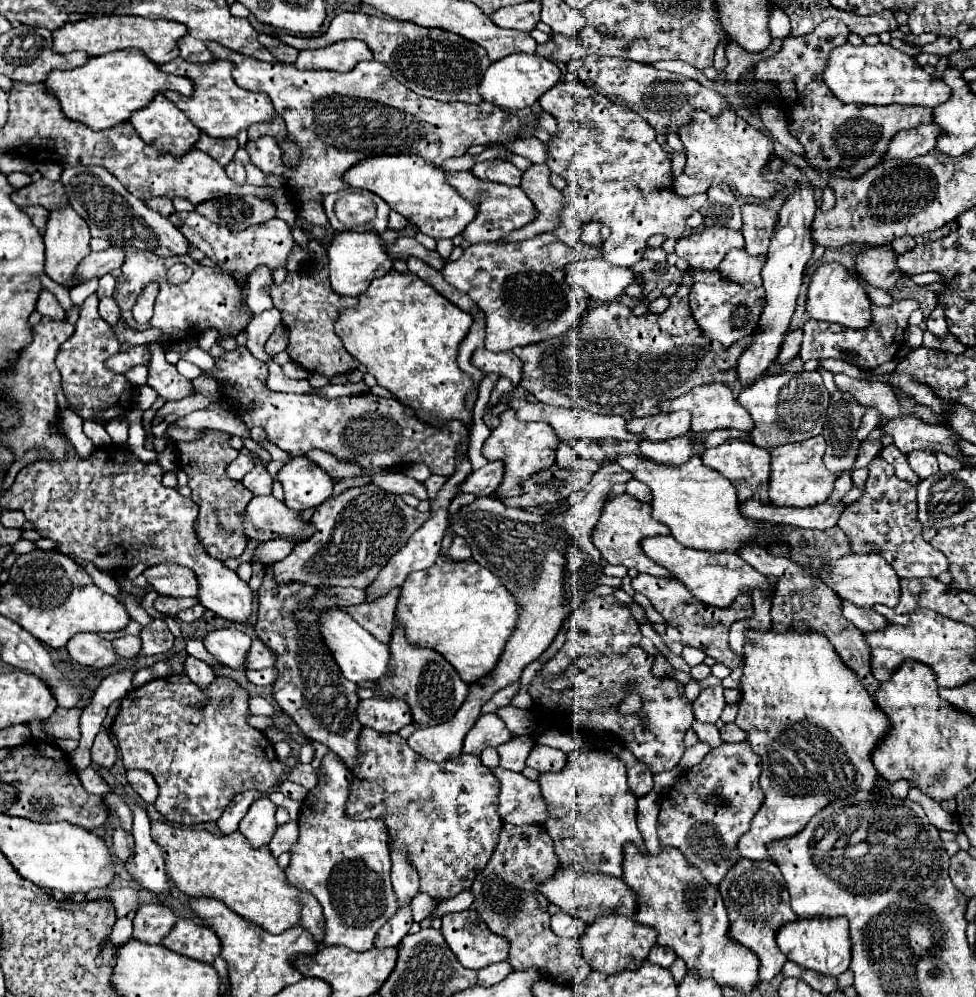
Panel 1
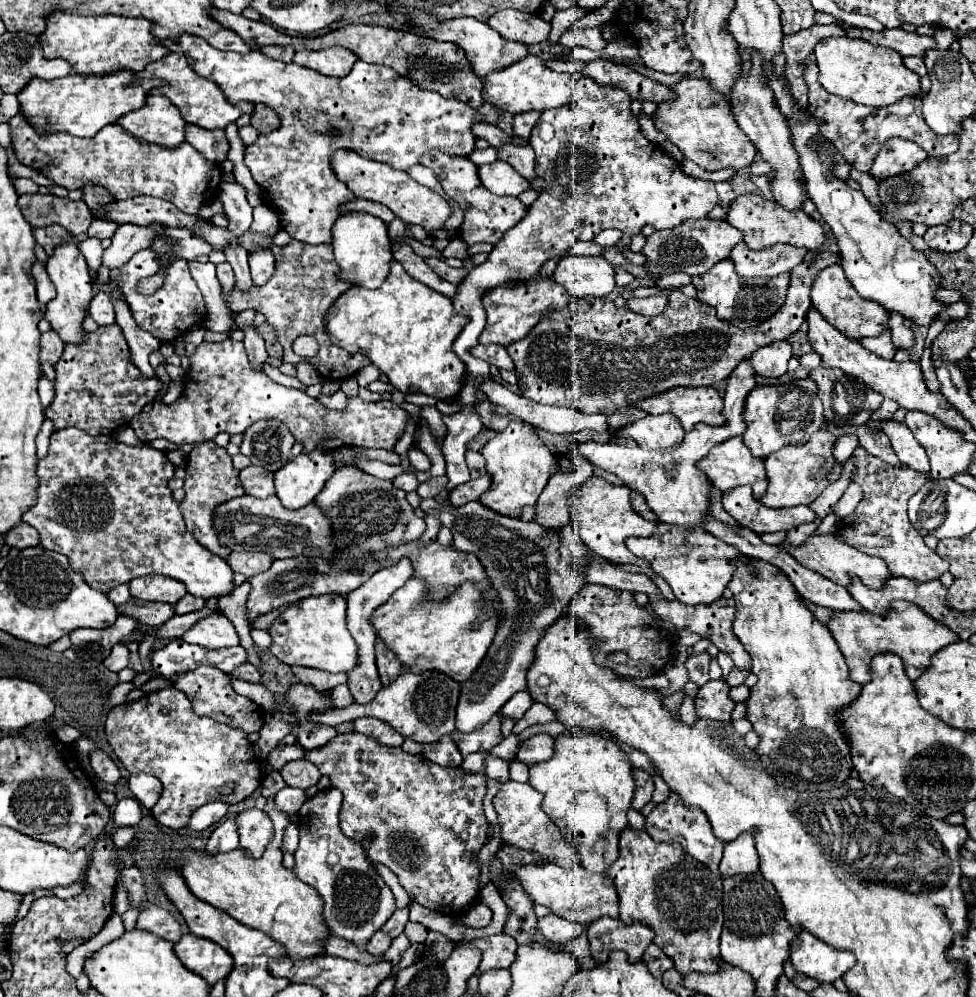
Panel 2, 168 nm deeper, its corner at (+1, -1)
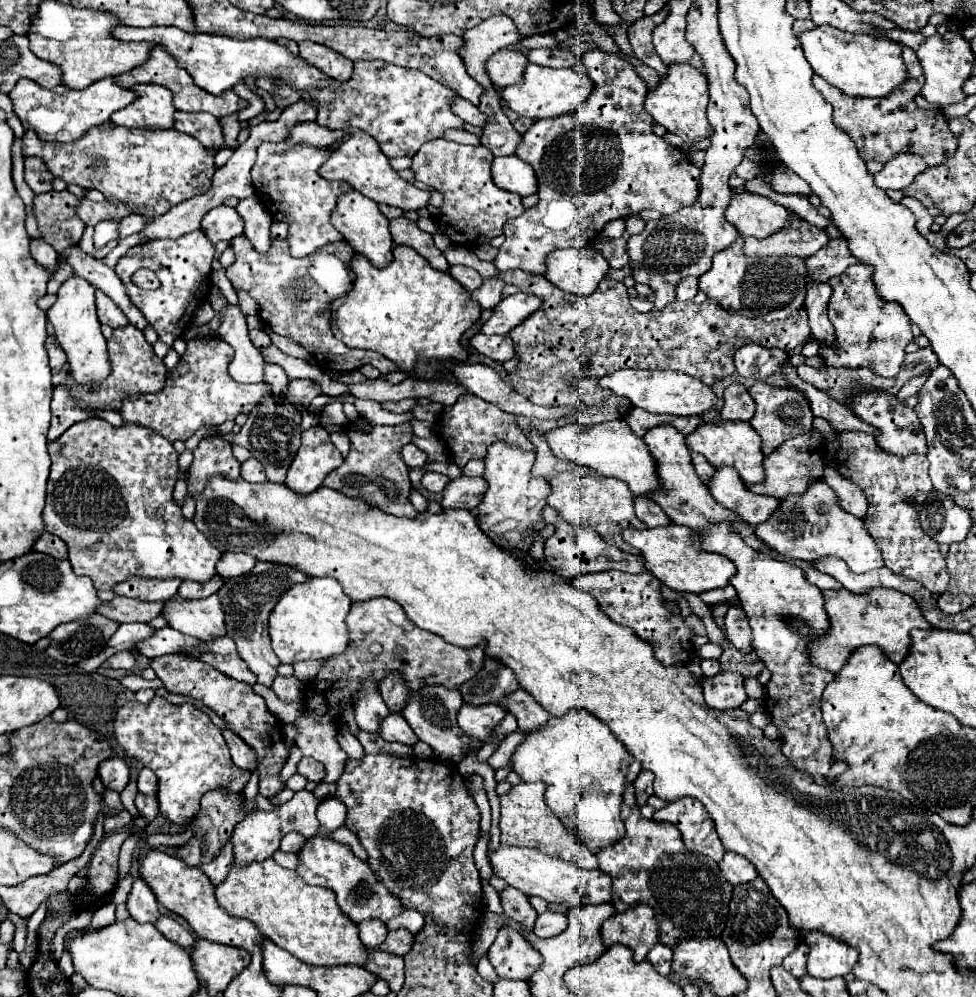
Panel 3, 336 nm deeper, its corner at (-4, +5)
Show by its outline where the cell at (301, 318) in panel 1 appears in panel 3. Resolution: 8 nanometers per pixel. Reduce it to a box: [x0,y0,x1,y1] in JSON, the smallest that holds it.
[226,234,400,374]

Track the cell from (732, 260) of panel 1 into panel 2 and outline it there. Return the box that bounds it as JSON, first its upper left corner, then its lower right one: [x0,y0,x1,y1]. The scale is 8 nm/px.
[731,242,807,276]

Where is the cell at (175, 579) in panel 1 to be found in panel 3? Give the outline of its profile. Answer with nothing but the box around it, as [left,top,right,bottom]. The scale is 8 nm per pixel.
[112,578,182,600]

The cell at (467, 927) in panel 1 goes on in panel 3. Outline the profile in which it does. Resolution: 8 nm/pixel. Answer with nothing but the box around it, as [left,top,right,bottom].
[488,928,542,980]

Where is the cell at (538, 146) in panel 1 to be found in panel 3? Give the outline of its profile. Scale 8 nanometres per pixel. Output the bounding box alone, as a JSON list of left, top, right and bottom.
[452,96,486,126]

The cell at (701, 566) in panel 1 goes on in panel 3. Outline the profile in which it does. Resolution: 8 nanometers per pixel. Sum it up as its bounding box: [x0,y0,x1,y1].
[620,524,736,592]

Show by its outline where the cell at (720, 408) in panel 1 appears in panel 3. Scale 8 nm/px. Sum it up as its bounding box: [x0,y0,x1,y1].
[600,370,722,416]

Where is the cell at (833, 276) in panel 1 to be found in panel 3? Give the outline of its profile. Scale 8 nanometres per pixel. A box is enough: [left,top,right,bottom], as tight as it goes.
[818,264,914,376]

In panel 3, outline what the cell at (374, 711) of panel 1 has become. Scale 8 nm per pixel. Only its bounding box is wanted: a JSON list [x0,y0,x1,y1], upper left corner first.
[380,714,418,746]

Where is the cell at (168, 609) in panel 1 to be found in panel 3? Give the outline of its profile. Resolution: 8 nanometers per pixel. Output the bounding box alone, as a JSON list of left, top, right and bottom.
[96,596,164,624]

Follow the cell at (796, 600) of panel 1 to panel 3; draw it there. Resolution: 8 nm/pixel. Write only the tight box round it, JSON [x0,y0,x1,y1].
[692,452,714,484]

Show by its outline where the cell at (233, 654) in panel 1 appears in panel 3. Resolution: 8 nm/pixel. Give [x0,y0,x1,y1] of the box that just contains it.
[162,594,226,640]

